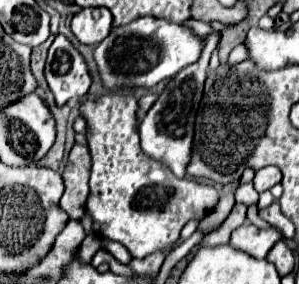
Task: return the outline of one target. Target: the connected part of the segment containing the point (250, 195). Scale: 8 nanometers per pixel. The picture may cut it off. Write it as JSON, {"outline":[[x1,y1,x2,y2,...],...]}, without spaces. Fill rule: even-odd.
{"outline":[[246,182,246,184,238,186,238,190,236,190,236,202,244,202,246,206,258,202,258,192,254,190,252,182]]}

